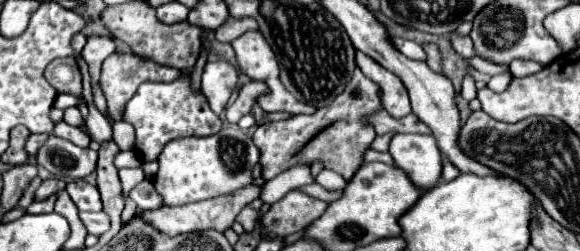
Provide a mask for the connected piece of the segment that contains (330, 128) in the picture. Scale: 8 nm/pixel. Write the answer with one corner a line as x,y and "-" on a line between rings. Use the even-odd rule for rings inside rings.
356,68
344,92
336,96
330,106
320,108
310,116
294,116
290,120
266,122
256,128
254,144
260,148
260,164
264,168
262,176
270,180
292,166
312,166
314,162
322,162
326,170
334,170
344,176
344,180
350,180
356,168
362,164
362,156
376,138
374,128
362,124
362,120
370,116
370,112
374,114
380,108
382,104
378,84
374,84
362,74
360,68

